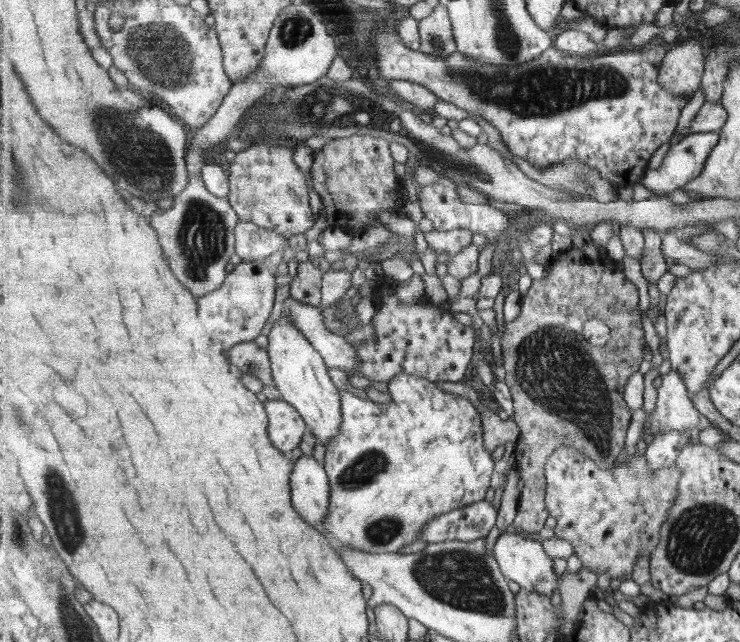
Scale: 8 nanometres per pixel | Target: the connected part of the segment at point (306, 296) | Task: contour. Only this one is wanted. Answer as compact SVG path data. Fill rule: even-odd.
M309 260L299 262L297 275L290 285L290 295L299 302L320 307L323 302L324 273Z

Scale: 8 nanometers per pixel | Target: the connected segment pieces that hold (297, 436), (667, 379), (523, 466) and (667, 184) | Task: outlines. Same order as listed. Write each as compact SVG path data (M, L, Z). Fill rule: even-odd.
M284 399L266 401L265 407L272 443L289 455L291 450L295 450L302 443L308 425L301 414Z
M671 370L663 375L655 408L646 422L647 427L642 430L643 438L649 436L649 440L653 440L657 434L667 430L687 431L699 428L702 431L705 428L701 424L703 414L695 408L693 400L689 397L681 374Z
M587 240L587 242L580 248L571 247L568 251L557 253L553 255L550 262L549 274L545 278L539 278L534 281L532 287L528 290L524 297L521 297L520 313L513 319L513 321L507 322L505 325L505 331L500 340L502 348L502 357L504 358L504 369L506 370L505 383L508 386L513 406L514 406L514 421L520 428L520 439L515 444L515 464L519 467L521 472L521 479L524 483L522 494L519 499L519 510L514 520L513 528L516 532L541 532L547 518L551 516L548 505L546 504L546 489L548 482L546 480L545 470L547 469L547 462L549 457L553 455L555 450L559 447L569 446L576 451L581 451L589 458L592 458L601 466L607 468L615 467L615 460L617 456L623 452L625 448L625 438L627 438L627 430L629 430L629 424L631 424L631 410L627 406L627 402L624 400L624 394L626 385L628 384L629 378L640 371L642 366L643 356L645 356L645 330L641 326L641 311L639 310L639 290L637 286L628 280L623 274L623 270L617 266L615 261L611 262L607 252L602 246ZM589 318L601 318L605 320L609 326L611 326L611 342L606 346L591 346L583 334L583 324L589 320Z
M701 132L695 134L687 134L680 144L670 147L669 152L662 159L662 164L657 169L647 169L645 176L641 180L641 184L653 194L656 198L666 196L671 191L681 189L692 180L695 180L707 164L707 159L711 155L711 151L717 147L720 140L719 132Z

